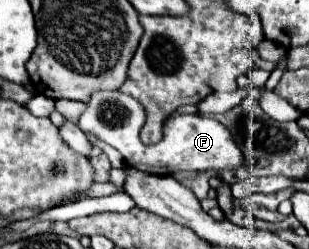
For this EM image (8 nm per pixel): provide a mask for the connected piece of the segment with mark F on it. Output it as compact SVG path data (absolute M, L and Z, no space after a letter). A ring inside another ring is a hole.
M119 91L95 93L95 97L91 97L85 113L79 119L79 129L89 131L101 141L113 145L123 155L129 167L155 175L173 175L179 171L237 171L245 163L243 151L239 149L239 145L235 145L229 129L217 119L203 117L199 113L169 117L163 125L163 139L155 145L143 145L139 139L141 105L133 97L127 97ZM125 107L133 109L125 113Z

